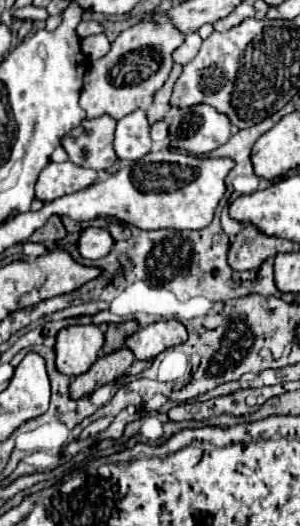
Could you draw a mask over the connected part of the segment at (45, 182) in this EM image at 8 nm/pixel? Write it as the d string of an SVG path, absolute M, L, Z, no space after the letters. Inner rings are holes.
M50 162L38 176L36 198L42 202L52 202L64 194L84 190L96 180L98 180L96 170L76 166L74 162L62 162L62 164Z

